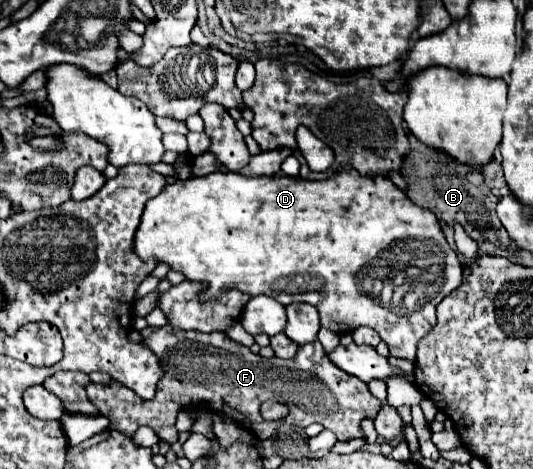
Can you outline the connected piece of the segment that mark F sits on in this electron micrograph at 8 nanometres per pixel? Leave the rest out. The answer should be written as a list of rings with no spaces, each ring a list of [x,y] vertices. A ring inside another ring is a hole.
[[[168,324],[148,326],[142,332],[146,332],[146,346],[158,354],[166,366],[166,374],[158,382],[156,396],[152,400],[136,398],[132,390],[118,382],[88,384],[86,388],[94,406],[102,402],[98,410],[110,418],[110,428],[120,430],[126,436],[132,436],[140,426],[150,426],[160,440],[174,444],[178,440],[178,430],[174,426],[178,410],[208,402],[208,410],[226,414],[246,430],[254,432],[260,440],[268,440],[274,436],[276,422],[262,420],[260,404],[274,398],[292,408],[288,424],[306,428],[312,422],[320,422],[324,428],[332,430],[338,440],[352,440],[364,438],[360,422],[364,418],[374,418],[380,410],[380,400],[370,394],[364,382],[350,378],[350,374],[338,370],[332,362],[326,362],[320,342],[300,346],[292,360],[280,360],[278,356],[262,358],[260,354],[252,354],[246,346],[232,342],[224,332],[204,334]],[[98,390],[102,390],[102,398],[98,398]],[[106,390],[110,390],[110,398],[106,398]]]

